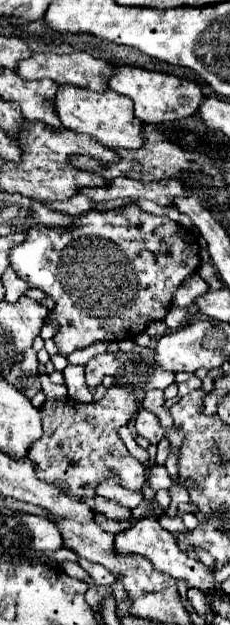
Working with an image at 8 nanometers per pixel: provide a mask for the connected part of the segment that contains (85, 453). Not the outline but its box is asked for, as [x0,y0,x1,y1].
[28,387,146,501]

